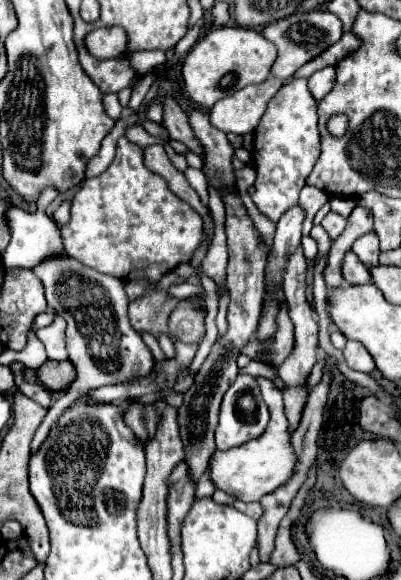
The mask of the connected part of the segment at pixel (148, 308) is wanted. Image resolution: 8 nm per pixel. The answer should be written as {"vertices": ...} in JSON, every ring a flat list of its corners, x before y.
{"vertices":[[149,292,143,298,129,302,129,320,137,330,147,330,153,336,167,332,169,312,177,306,177,300,169,300,167,292]]}

